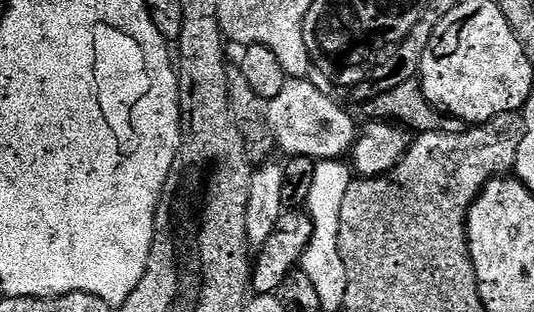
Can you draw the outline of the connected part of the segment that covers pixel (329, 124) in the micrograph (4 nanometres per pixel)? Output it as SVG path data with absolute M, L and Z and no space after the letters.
M295 77L292 79L288 79L288 81L283 84L283 91L280 91L279 95L275 96L274 98L269 99L267 101L267 104L269 106L269 122L271 123L271 131L273 132L273 134L275 135L275 139L277 140L277 149L280 150L280 152L285 152L286 158L309 158L313 162L335 161L344 158L346 154L348 154L350 150L352 150L353 144L357 142L359 136L359 125L356 125L356 123L353 122L352 115L349 114L348 111L345 110L339 102L332 101L332 99L329 98L328 95L325 94L324 91L316 85L315 82L313 82L313 79L306 79L304 77Z

